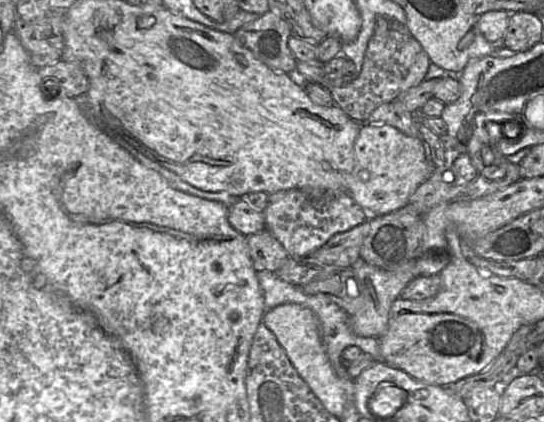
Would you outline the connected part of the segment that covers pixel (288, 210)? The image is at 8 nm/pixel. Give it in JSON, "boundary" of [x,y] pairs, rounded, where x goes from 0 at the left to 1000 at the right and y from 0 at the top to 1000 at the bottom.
{"boundary":[[[520,450],[493,460],[487,545],[526,592],[529,609],[563,609],[594,583],[616,555],[634,550],[676,521],[669,500],[632,453]]]}

